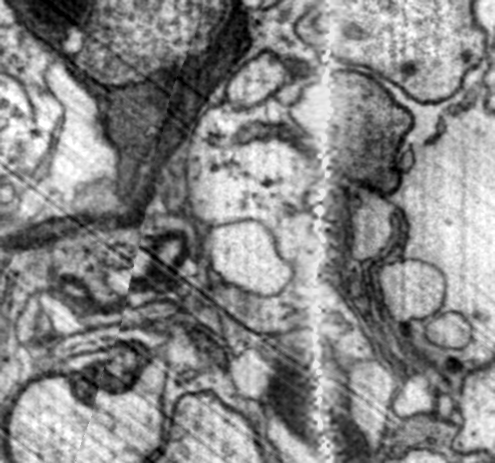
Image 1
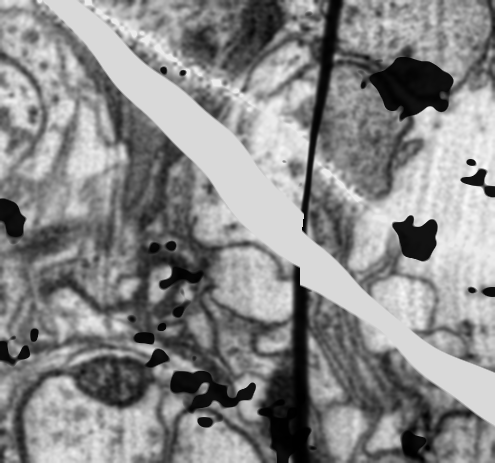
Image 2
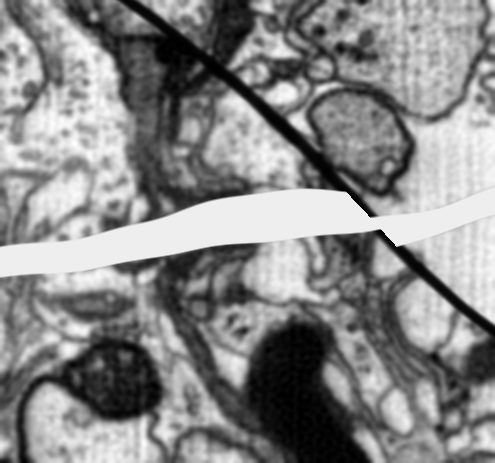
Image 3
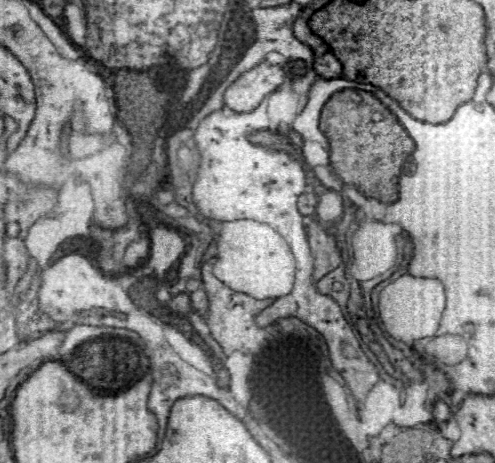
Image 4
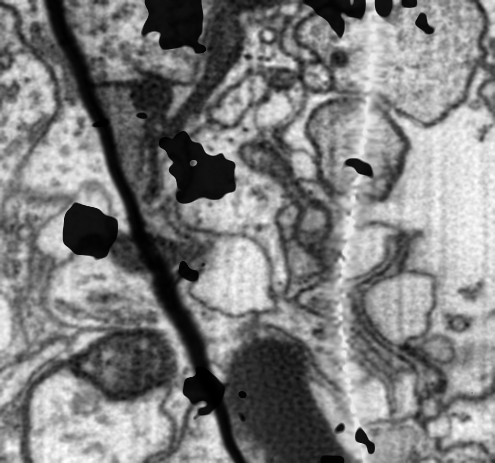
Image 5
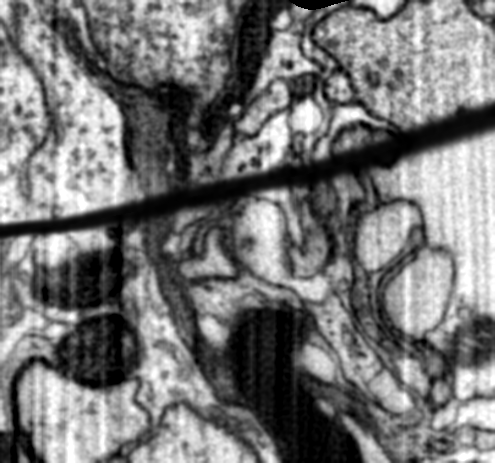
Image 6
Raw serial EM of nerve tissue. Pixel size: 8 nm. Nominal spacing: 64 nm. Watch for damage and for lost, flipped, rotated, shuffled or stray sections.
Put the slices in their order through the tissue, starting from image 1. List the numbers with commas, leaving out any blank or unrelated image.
1, 2, 4, 5, 3, 6

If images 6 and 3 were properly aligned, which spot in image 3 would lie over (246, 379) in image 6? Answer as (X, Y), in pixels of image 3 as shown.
(258, 402)

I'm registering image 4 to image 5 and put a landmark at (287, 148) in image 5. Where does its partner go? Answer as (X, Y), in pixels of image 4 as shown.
(301, 136)

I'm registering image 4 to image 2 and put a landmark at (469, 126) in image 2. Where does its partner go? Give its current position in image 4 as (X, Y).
(469, 146)

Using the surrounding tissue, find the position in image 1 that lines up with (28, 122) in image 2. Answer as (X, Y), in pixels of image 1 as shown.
(17, 128)

